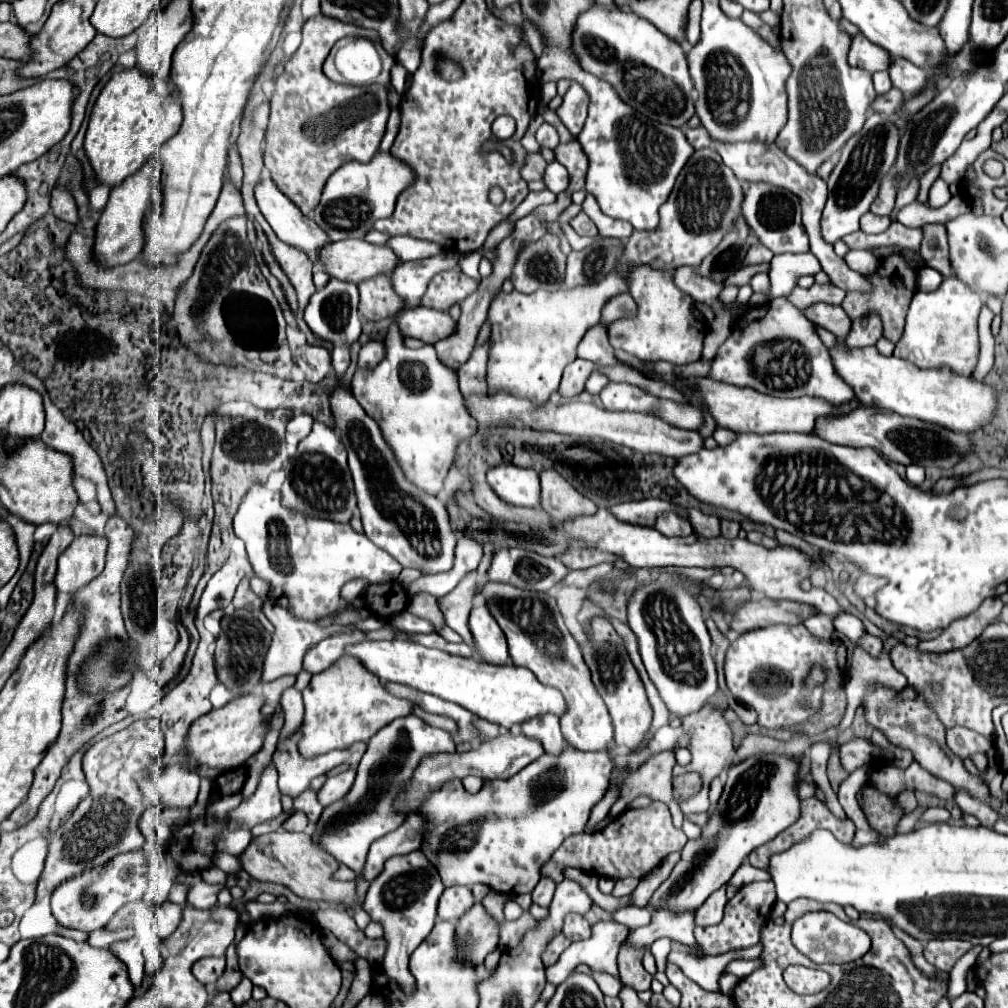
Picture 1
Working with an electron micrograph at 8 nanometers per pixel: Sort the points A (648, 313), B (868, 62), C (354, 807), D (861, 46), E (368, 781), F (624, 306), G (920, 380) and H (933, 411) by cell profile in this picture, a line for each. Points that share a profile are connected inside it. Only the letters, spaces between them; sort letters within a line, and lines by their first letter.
A
B D
C E
F
G H

